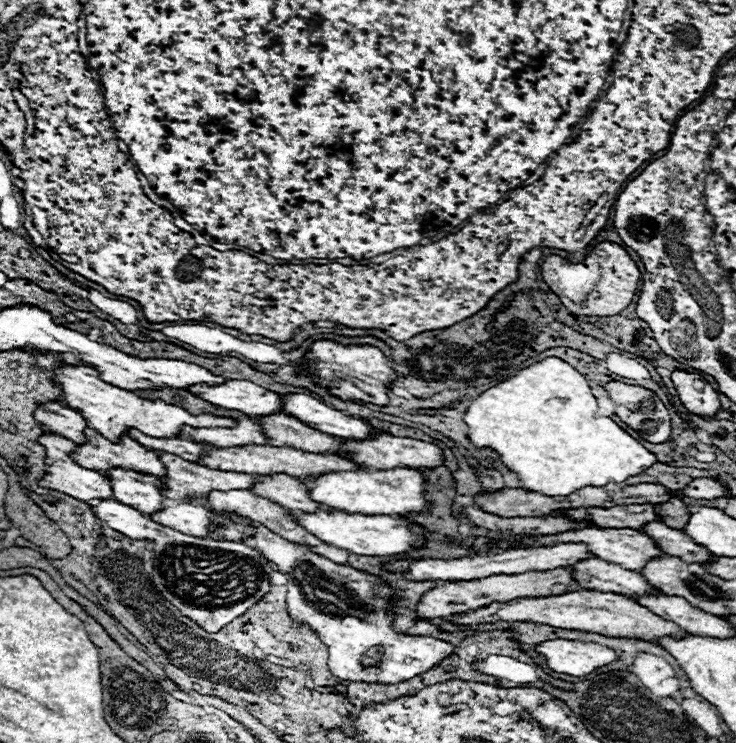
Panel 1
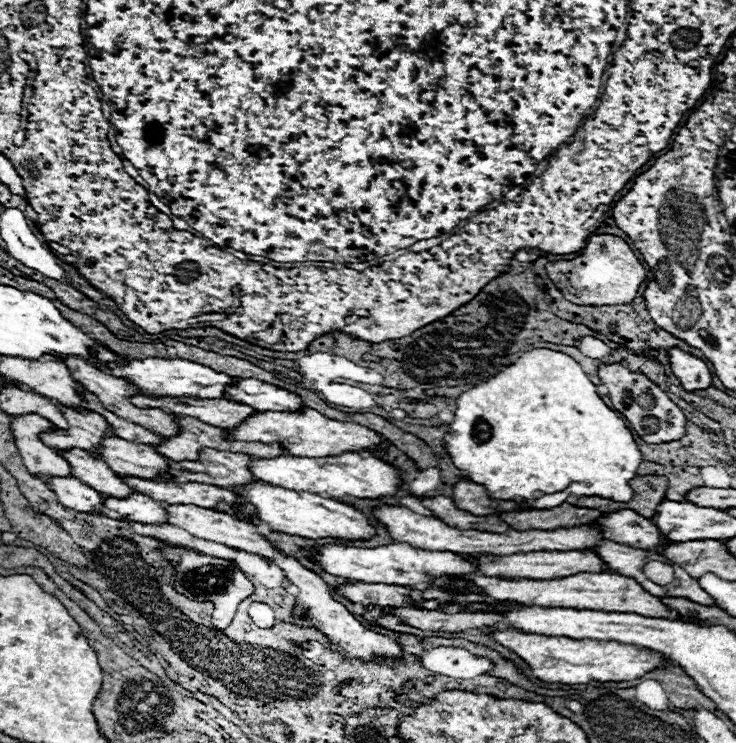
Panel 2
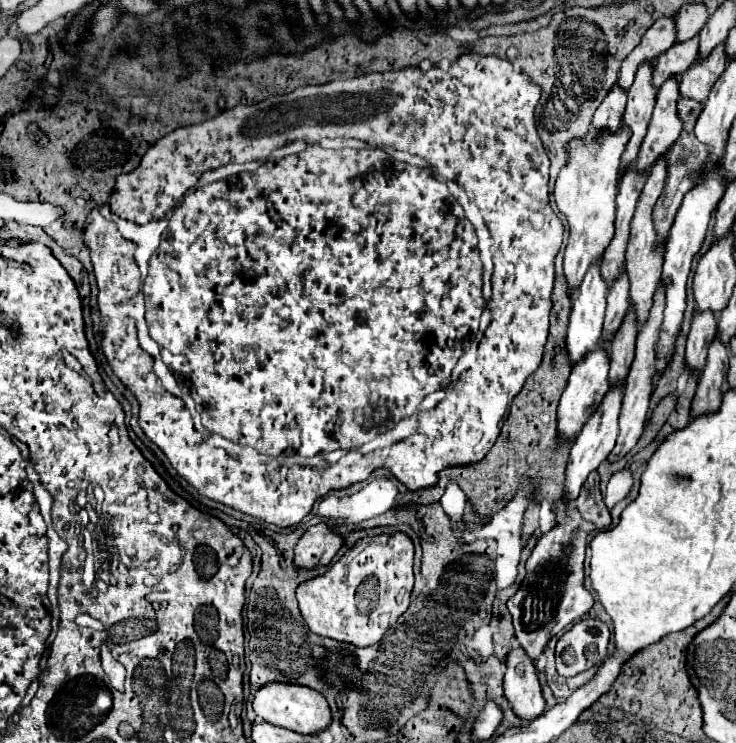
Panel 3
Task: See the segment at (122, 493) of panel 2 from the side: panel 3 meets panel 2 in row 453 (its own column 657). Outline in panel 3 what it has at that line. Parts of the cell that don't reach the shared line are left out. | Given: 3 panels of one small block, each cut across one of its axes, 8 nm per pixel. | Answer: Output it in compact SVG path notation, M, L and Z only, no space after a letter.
M694 36L690 40L678 42L676 46L668 48L664 54L660 54L652 84L656 88L660 88L664 84L664 80L668 80L672 74L684 74L684 70L688 70L688 66L696 60L698 46L700 46L698 36Z

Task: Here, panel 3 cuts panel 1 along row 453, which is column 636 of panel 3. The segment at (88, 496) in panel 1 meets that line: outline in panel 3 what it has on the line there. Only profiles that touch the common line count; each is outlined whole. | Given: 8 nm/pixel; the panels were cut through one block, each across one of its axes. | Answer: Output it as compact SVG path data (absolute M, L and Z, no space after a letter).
M658 18L642 36L640 44L628 54L628 58L624 58L622 62L622 70L620 70L620 78L618 84L622 88L630 88L636 76L636 70L640 66L640 62L644 60L654 60L658 58L664 50L668 50L672 44L676 42L676 20L674 18Z

